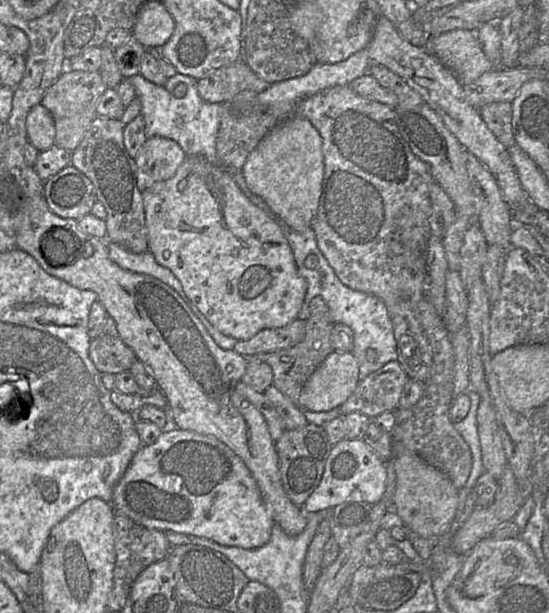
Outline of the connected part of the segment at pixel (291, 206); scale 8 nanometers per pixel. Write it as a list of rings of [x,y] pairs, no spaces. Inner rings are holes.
[[[290,116],[270,130],[249,154],[243,173],[249,189],[260,196],[291,228],[301,231],[311,227],[323,190],[324,156],[321,135],[307,118]]]

